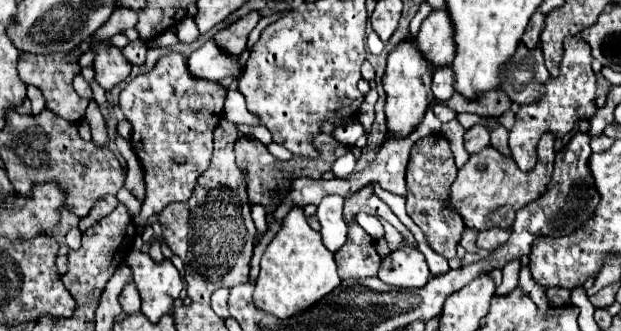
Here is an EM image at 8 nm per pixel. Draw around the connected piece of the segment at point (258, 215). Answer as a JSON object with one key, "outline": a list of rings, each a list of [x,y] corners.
{"outline":[[[254,204],[252,206],[252,218],[256,222],[256,228],[258,228],[258,236],[266,230],[266,212],[264,212],[264,206],[260,204]]]}

